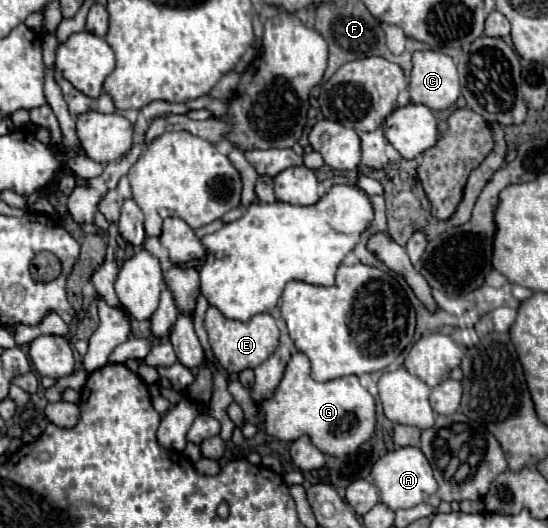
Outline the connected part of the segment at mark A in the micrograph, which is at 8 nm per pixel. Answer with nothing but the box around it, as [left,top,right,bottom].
[372,447,438,509]

